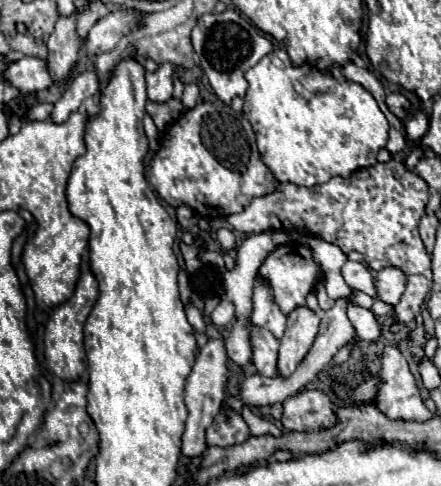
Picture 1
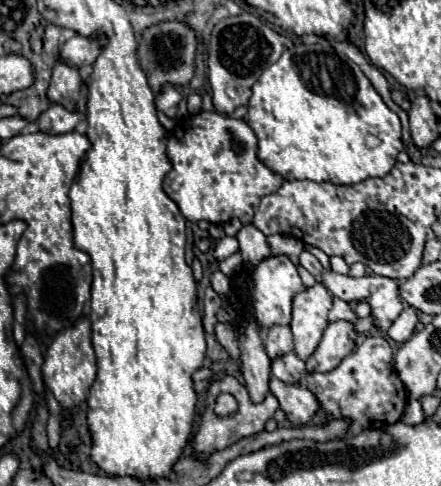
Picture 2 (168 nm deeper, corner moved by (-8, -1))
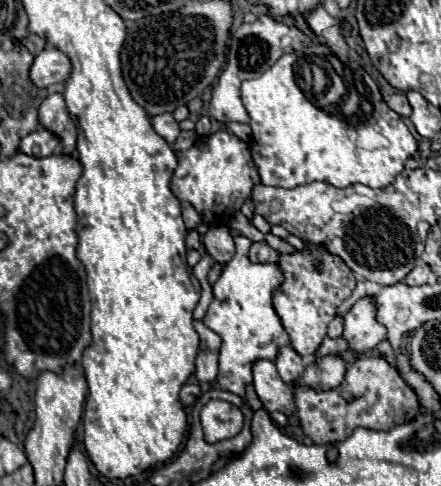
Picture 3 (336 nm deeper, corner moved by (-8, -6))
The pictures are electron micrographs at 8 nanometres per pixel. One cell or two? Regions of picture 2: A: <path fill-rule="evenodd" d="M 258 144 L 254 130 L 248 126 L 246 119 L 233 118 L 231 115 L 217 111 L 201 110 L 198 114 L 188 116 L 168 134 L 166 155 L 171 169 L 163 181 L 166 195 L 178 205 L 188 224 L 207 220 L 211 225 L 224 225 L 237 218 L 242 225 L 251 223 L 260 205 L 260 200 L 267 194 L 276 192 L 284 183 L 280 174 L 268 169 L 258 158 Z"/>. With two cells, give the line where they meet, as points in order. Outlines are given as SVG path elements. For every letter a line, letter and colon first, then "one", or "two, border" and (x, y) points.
A: one

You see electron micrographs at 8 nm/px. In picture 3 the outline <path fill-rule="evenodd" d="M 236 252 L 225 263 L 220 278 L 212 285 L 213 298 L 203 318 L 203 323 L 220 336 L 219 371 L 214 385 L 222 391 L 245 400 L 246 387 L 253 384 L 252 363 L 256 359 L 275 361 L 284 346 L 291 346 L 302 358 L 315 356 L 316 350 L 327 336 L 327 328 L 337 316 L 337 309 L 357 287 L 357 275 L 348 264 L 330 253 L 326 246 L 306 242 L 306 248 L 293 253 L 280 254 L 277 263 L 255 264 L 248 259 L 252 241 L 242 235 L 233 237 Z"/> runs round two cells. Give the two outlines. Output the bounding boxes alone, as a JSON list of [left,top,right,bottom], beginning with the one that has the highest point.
[[203,235,291,400],[272,242,357,358]]

